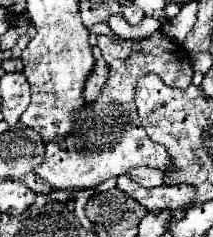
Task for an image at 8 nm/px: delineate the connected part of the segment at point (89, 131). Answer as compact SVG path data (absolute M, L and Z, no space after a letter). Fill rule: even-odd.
M161 31L147 39L115 39L113 35L99 35L99 49L109 67L109 77L103 93L75 113L75 123L65 139L55 143L55 151L45 153L45 161L35 169L53 189L89 189L105 179L129 173L135 167L153 167L163 173L171 171L171 157L163 145L151 141L139 121L135 109L135 83L147 73L156 73L162 81L175 88L187 88L194 70L187 51Z

